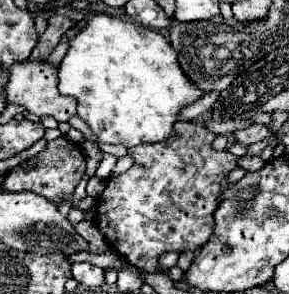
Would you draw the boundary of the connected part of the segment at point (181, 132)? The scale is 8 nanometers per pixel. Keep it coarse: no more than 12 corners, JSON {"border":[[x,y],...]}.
{"border":[[202,121],[132,147],[96,223],[132,265],[208,241],[238,167]]}

